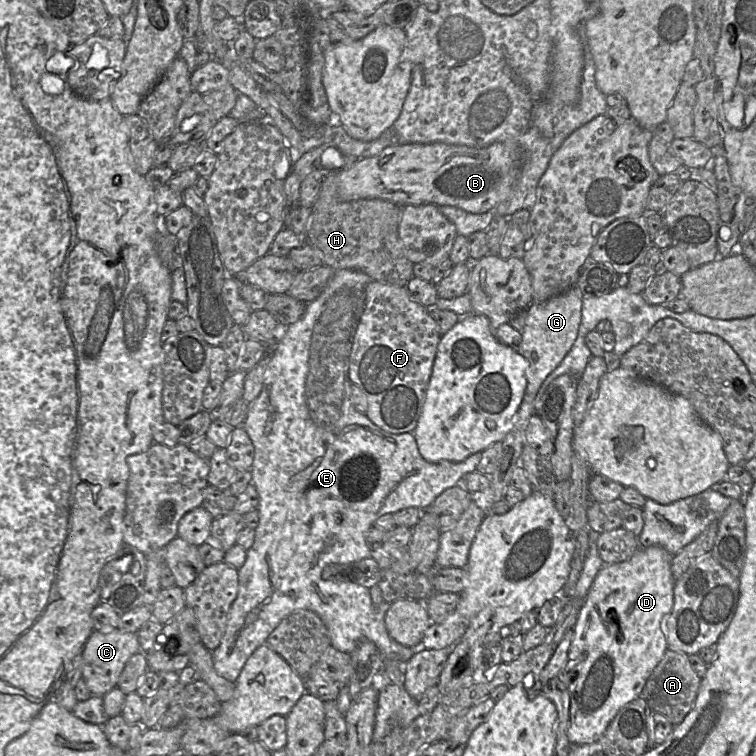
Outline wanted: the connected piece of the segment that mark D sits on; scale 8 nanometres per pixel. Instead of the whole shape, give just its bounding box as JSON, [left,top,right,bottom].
[566,546,675,745]

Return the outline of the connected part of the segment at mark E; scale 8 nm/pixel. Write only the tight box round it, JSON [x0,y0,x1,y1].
[212,269,481,683]

